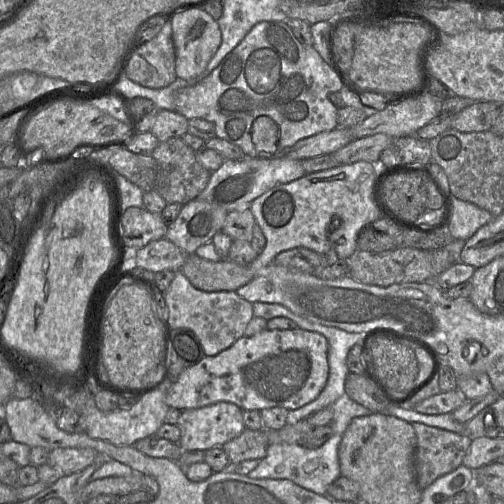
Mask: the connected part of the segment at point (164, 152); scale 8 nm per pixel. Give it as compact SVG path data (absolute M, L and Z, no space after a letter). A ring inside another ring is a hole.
M180 137L159 142L150 154L156 162L156 180L154 189L169 203L186 204L196 199L206 188L211 173L196 159L195 151L188 147Z

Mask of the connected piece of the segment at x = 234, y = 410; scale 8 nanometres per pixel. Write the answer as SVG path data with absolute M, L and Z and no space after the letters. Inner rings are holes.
M231 402L183 410L177 426L181 431L178 444L182 451L223 447L246 429L243 409Z

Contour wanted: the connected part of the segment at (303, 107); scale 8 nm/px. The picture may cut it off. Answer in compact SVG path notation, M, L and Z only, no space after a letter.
M263 21L257 23L210 74L203 75L195 84L178 89L175 93L175 111L188 120L201 118L211 122L216 136L241 148L246 157L270 158L283 154L284 151L294 146L299 140L335 129L337 127L338 108L331 102L329 96L332 93L340 92L343 86L340 74L335 72L322 59L313 46L302 44L285 22Z

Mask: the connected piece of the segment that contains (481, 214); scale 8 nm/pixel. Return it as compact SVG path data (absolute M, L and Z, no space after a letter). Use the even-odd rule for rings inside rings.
M450 195L451 217L449 232L453 239L468 240L493 219L493 215L475 204Z

